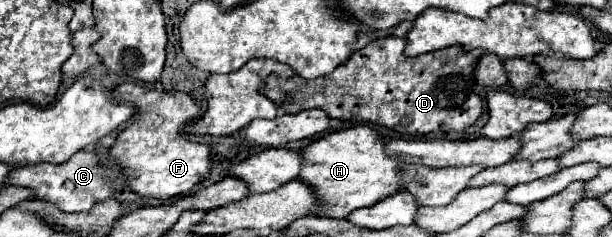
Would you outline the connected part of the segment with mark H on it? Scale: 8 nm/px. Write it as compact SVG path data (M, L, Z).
M354 126L338 132L330 132L318 140L314 140L310 146L302 150L302 180L306 180L312 188L314 194L318 196L318 216L328 216L328 218L348 218L348 214L356 208L368 208L380 202L382 198L388 198L396 192L402 192L402 164L400 160L392 158L386 154L386 144L382 136L370 128L370 126Z

